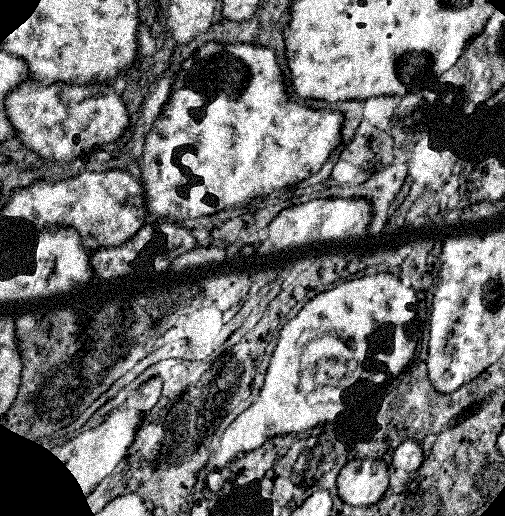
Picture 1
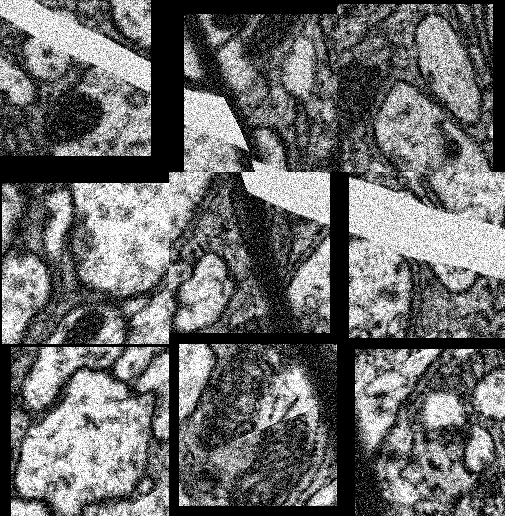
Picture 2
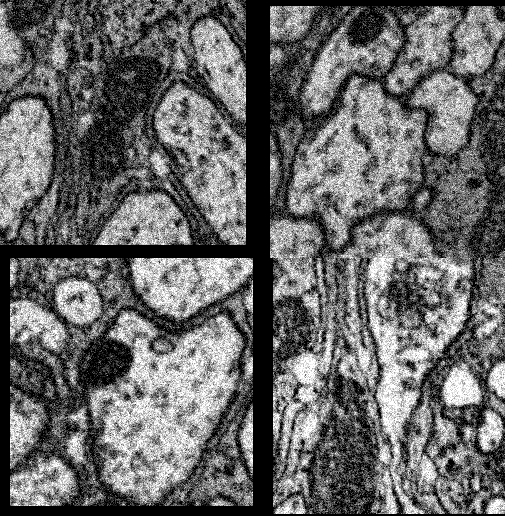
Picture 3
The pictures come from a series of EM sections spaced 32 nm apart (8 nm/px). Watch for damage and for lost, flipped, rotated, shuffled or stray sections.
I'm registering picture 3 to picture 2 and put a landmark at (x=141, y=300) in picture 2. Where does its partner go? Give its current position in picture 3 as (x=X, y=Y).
(x=411, y=16)

